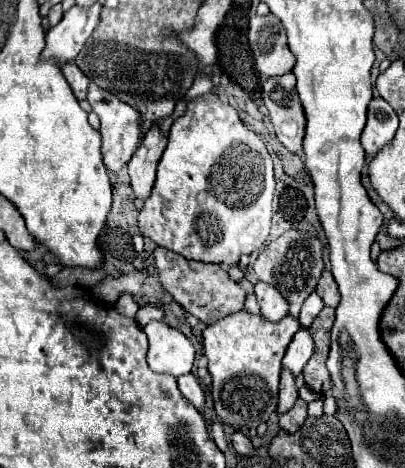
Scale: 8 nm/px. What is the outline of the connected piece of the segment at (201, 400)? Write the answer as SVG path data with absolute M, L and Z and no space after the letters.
M185 374L185 376L179 376L179 378L177 378L177 384L179 384L181 394L183 394L197 410L201 410L203 404L205 404L205 394L203 394L197 378L195 378L193 374Z

